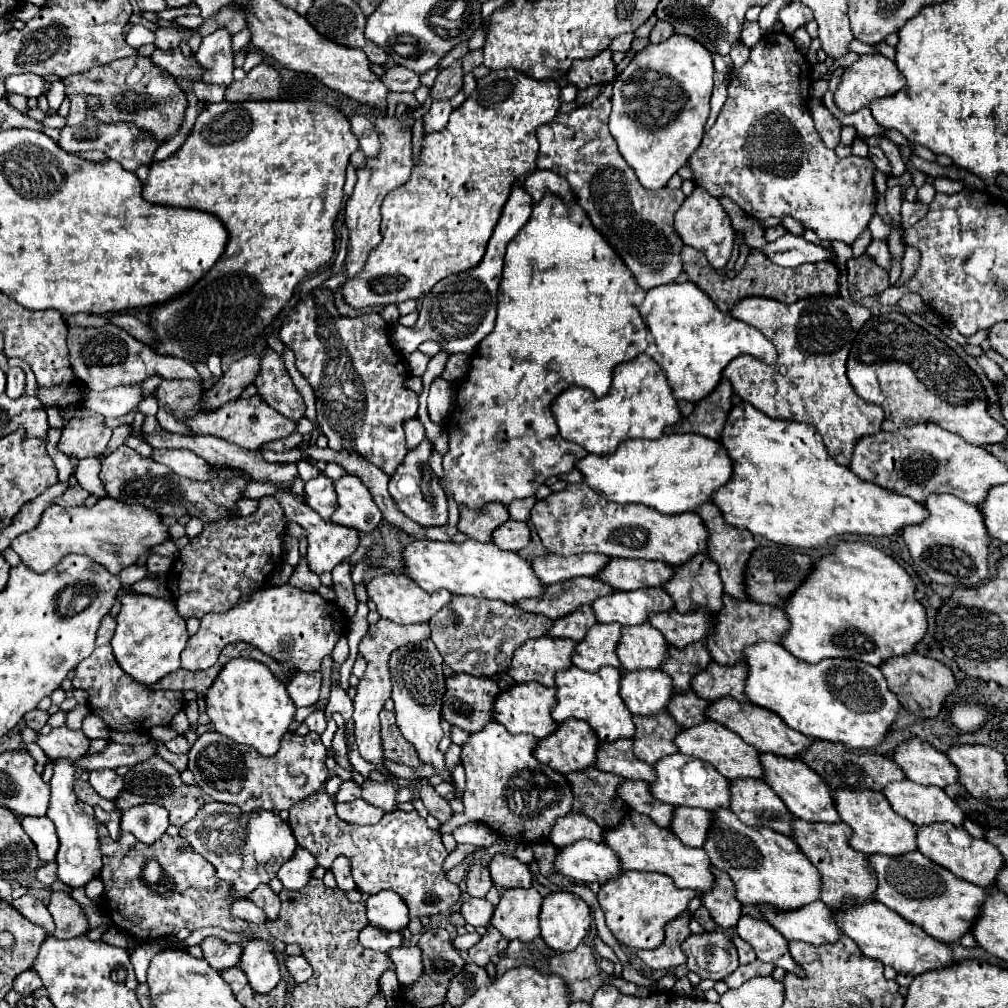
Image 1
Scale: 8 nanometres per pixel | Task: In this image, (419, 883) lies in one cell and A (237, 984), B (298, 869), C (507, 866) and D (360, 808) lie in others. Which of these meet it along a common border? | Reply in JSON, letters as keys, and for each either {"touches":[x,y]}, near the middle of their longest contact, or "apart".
{"A":"apart","B":{"touches":[310,852]},"C":"apart","D":{"touches":[354,823]}}

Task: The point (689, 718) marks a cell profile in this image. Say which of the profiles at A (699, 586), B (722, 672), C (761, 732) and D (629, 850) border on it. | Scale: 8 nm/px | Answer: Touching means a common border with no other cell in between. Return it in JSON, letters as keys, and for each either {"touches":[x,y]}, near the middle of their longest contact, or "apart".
{"A":"apart","B":{"touches":[699,696]},"C":{"touches":[707,710]},"D":"apart"}

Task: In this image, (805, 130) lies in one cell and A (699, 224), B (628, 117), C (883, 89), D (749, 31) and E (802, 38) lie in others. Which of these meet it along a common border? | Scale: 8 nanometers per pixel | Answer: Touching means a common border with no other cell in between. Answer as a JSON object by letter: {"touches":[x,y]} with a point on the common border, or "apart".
{"A":{"touches":[707,191]},"B":{"touches":[697,147]},"C":"apart","D":{"touches":[756,41]},"E":{"touches":[797,46]}}

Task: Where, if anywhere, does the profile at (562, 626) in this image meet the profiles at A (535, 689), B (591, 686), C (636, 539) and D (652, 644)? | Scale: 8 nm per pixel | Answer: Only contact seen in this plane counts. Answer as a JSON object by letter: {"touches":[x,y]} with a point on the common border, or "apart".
{"A":"apart","B":"apart","C":"apart","D":"apart"}

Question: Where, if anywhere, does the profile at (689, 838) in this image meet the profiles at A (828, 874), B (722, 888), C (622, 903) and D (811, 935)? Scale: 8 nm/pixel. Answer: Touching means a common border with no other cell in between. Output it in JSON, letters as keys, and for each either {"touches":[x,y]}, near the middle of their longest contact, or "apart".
{"A":"apart","B":"apart","C":"apart","D":"apart"}

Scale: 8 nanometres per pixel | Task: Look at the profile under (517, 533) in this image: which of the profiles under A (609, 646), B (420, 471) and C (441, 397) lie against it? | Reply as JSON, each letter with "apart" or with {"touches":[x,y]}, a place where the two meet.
{"A":"apart","B":"apart","C":"apart"}

